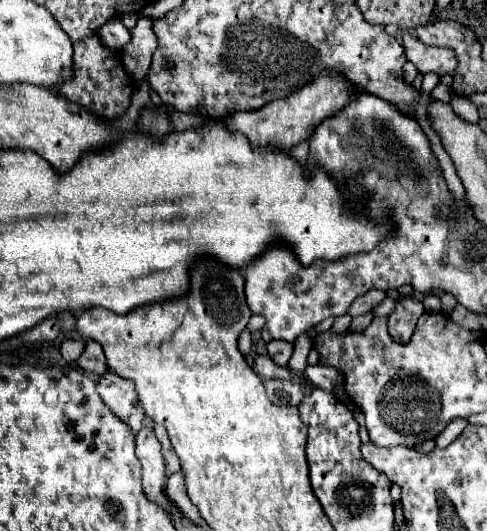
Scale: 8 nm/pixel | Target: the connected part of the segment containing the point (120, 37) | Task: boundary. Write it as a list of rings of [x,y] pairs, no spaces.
[[[110,19],[110,23],[104,23],[98,29],[98,37],[106,47],[122,49],[130,41],[130,31],[122,25],[120,19]]]

